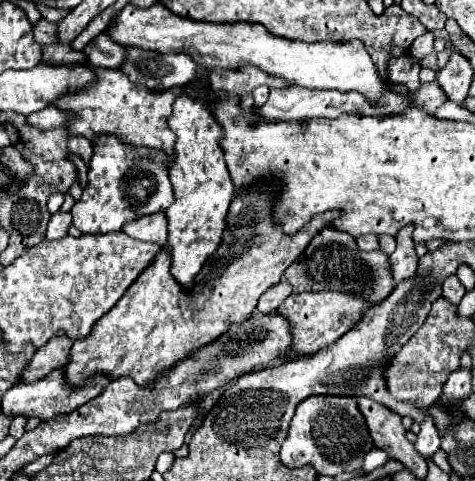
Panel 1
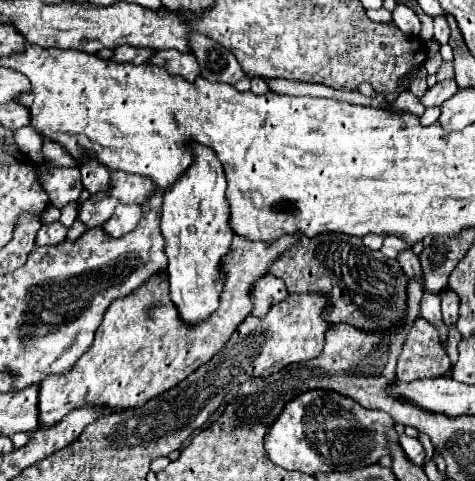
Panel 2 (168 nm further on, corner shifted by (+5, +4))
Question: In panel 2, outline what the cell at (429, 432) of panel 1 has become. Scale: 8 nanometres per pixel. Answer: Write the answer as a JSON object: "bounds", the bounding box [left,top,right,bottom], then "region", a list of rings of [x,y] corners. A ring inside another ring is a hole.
{"bounds":[400,435,426,465],"region":[[[402,435],[400,437],[400,447],[404,449],[404,453],[408,455],[408,459],[416,465],[422,465],[424,459],[426,459],[426,453],[424,453],[424,447],[422,443],[416,439],[416,437],[408,437],[408,435]]]}

